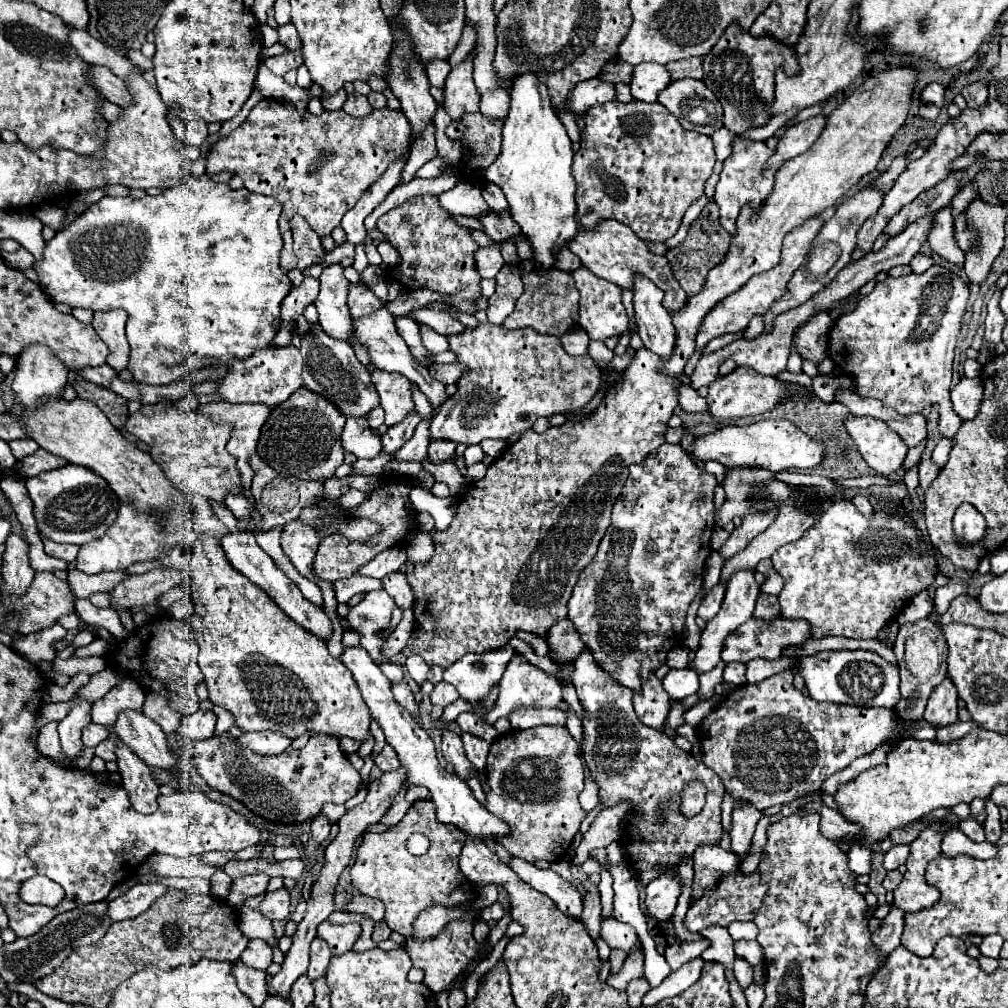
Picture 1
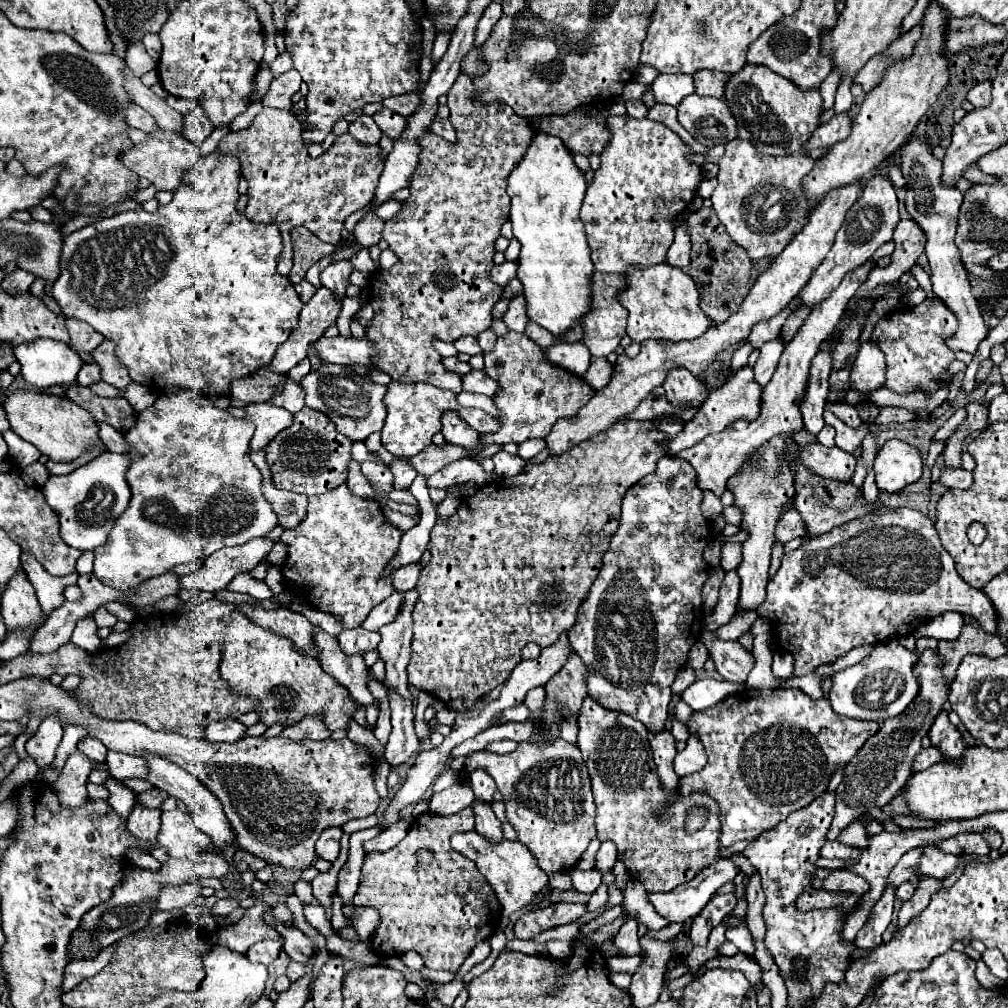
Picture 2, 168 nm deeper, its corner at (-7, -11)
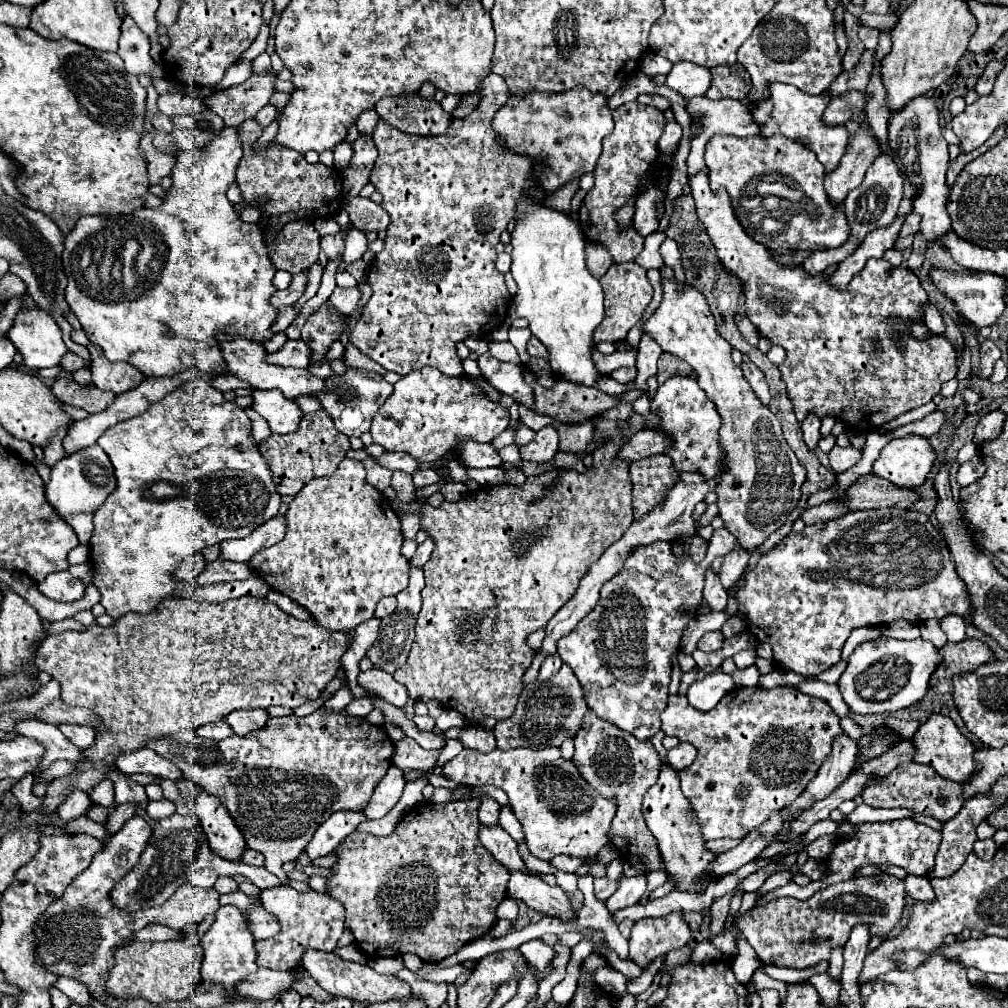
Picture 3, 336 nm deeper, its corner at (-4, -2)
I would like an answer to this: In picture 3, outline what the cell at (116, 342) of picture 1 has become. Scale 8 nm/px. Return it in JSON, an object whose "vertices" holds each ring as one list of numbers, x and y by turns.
{"vertices":[[89,344,87,346,91,352,91,374,93,374,93,358,95,358,95,376,93,376,93,384,101,390,111,390,115,394,127,392,131,388,135,388,137,384,141,384,141,380,145,380,145,376,141,376,141,372,137,372,137,368,125,364,125,362,109,362,105,360,105,354,101,352,101,348]]}

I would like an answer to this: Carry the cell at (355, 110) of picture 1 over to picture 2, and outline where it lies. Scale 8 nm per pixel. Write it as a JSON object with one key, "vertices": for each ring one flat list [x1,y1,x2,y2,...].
{"vertices":[[360,115,354,123,350,123,350,129,348,133,358,141,358,143,364,143,364,145,378,145,380,143,380,129,376,129,376,123,372,117,368,115]]}

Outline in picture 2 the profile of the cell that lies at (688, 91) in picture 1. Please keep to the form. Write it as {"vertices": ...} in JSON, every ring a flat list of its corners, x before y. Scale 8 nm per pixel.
{"vertices":[[686,97,678,105,680,125,702,145,726,145,738,137,738,123,722,99]]}

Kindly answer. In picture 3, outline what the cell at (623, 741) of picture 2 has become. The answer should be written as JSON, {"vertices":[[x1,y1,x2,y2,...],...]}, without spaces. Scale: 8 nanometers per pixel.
{"vertices":[[587,712,583,726,575,736,573,760,581,776,595,788,595,792,617,804,617,814,609,828,609,842,619,852,619,856,625,856,623,860,641,858,647,872,665,870,657,840,649,832,641,814,641,798,647,788,655,784,659,774,659,754,655,752,655,746,649,740,641,742,635,736,629,736,629,732,621,732,621,728,615,724,593,716,593,712]]}

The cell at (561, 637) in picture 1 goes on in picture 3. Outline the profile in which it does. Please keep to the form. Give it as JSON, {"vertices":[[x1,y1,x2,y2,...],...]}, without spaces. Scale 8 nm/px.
{"vertices":[[563,664,559,674,547,682,527,684,519,696,517,708,509,720,501,720,495,724,493,732,497,738,497,748,545,748,545,746,561,746,567,736,575,736,579,730,585,712,589,706,585,704,583,688,573,674,573,670]]}

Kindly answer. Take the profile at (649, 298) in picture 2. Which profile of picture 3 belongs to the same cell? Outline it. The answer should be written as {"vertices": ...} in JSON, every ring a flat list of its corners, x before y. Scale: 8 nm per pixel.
{"vertices":[[661,276,663,300,651,318,645,320,643,332,649,334,665,352,671,352,691,364,697,372,699,386,717,406,721,416,719,438,725,452,725,472,715,488,717,506,725,520,725,528,737,538,741,548,751,552,779,530,787,516,797,508,801,484,805,482,807,472,785,442,775,414,757,400,741,368,733,362,731,346,719,336,705,296,689,282,681,284,683,292,679,292,677,286,675,278]]}

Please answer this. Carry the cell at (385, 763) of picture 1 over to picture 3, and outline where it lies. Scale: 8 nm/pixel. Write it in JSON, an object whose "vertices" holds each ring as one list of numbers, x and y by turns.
{"vertices":[[373,666,373,668,365,670,365,672,361,672,357,680,365,680,363,686,365,686,367,693,379,696,398,708,403,708,407,698,409,698,409,694,405,692,405,686,395,682,393,674,385,672,383,668]]}

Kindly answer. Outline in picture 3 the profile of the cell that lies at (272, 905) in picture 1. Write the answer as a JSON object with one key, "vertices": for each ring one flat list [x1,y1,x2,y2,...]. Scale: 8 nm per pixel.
{"vertices":[[307,948,305,956,301,960,301,966,319,982,319,986,323,990,327,990,329,994,335,994,335,996,347,996,351,1000,361,1000,361,1002,367,1002,367,1004,375,1004,375,1002,387,1002,387,1000,401,1000,401,998,411,994,409,984,403,982,401,978,377,974,369,964,343,960,333,952,319,952,319,950]]}

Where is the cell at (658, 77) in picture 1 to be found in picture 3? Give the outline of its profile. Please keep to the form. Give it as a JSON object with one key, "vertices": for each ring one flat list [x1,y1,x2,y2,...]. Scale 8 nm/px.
{"vertices":[[689,62,673,64,665,80,665,86,669,86,671,90,679,92,685,98,705,94,709,84,711,84,711,72,703,66,689,64]]}

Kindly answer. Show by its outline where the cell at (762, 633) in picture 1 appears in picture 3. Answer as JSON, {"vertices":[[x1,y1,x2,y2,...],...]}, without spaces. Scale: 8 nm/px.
{"vertices":[[715,630,715,632,707,632,707,634,701,636,697,648,701,648,703,652,717,652,717,650,721,650,723,640,725,640,725,638,723,638,723,634,721,634,719,630]]}

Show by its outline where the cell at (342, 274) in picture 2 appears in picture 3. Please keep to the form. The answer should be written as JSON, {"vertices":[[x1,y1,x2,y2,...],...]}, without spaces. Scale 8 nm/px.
{"vertices":[[339,234,335,236,323,236,321,238,321,250,327,254,329,260,335,260,343,254,343,238]]}

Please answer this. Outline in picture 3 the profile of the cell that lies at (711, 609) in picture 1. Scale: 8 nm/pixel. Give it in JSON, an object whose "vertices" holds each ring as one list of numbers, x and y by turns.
{"vertices":[[743,548,732,550,723,558,719,579,725,590,729,590,737,584,737,580,741,578,741,574,747,568,747,562,749,562,749,552,745,552]]}

